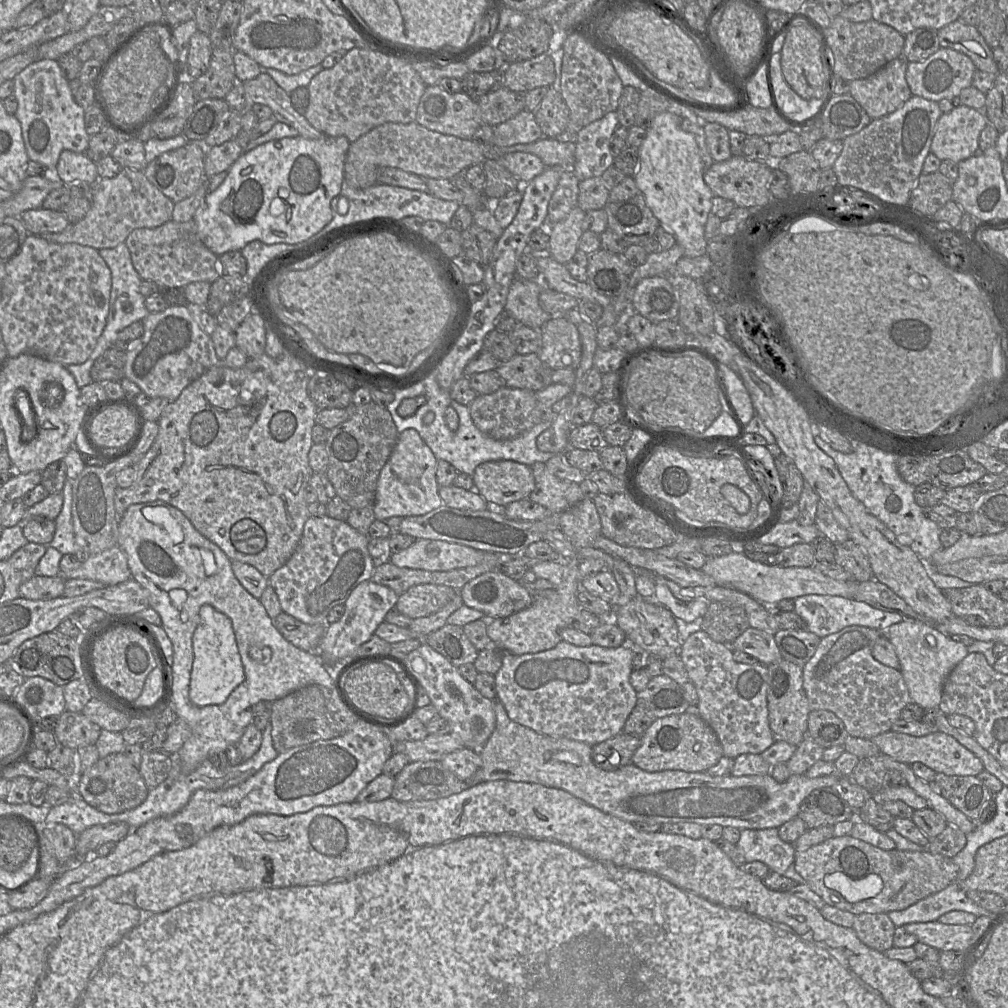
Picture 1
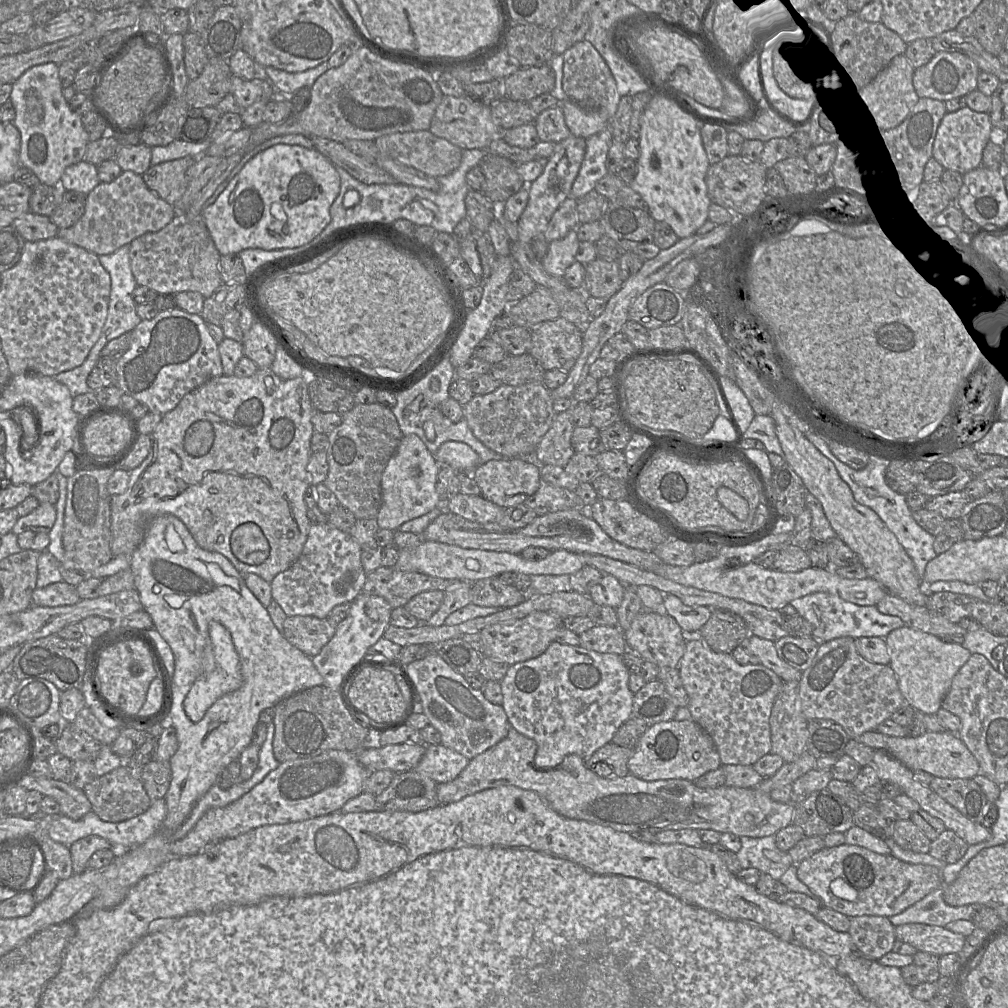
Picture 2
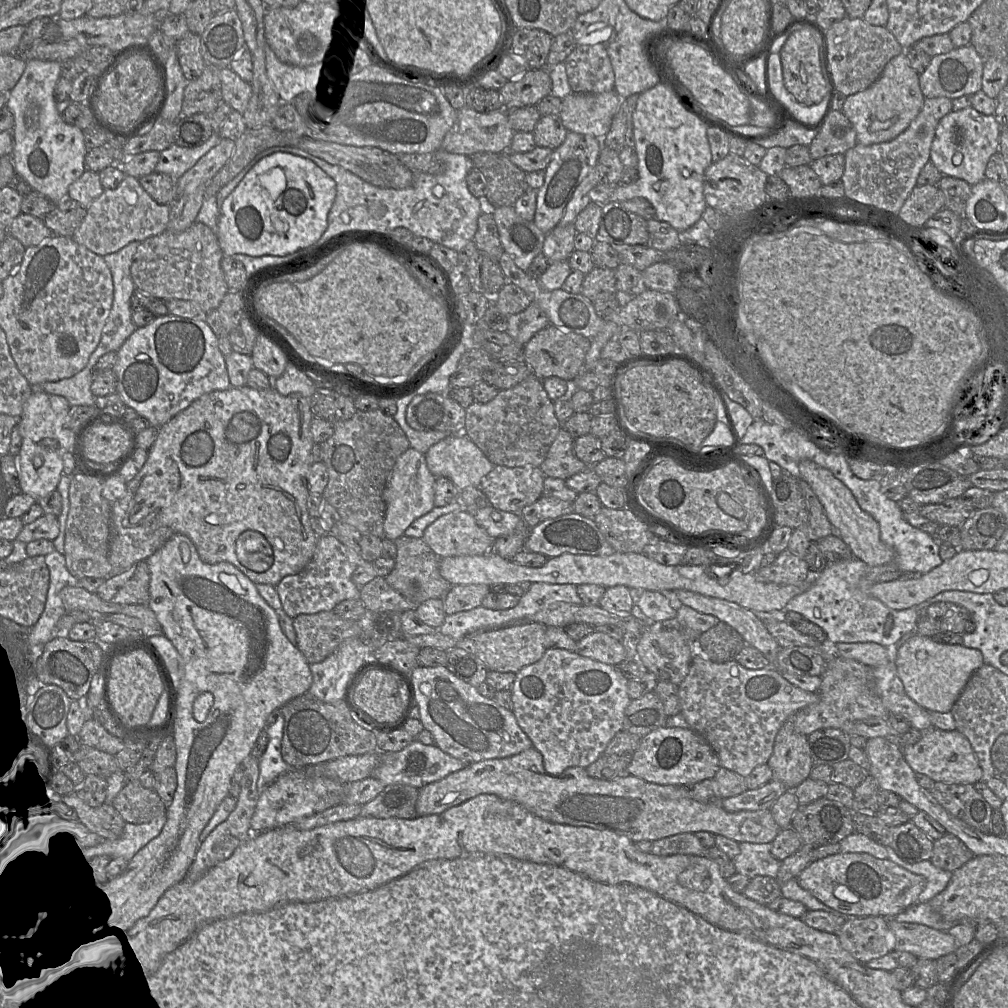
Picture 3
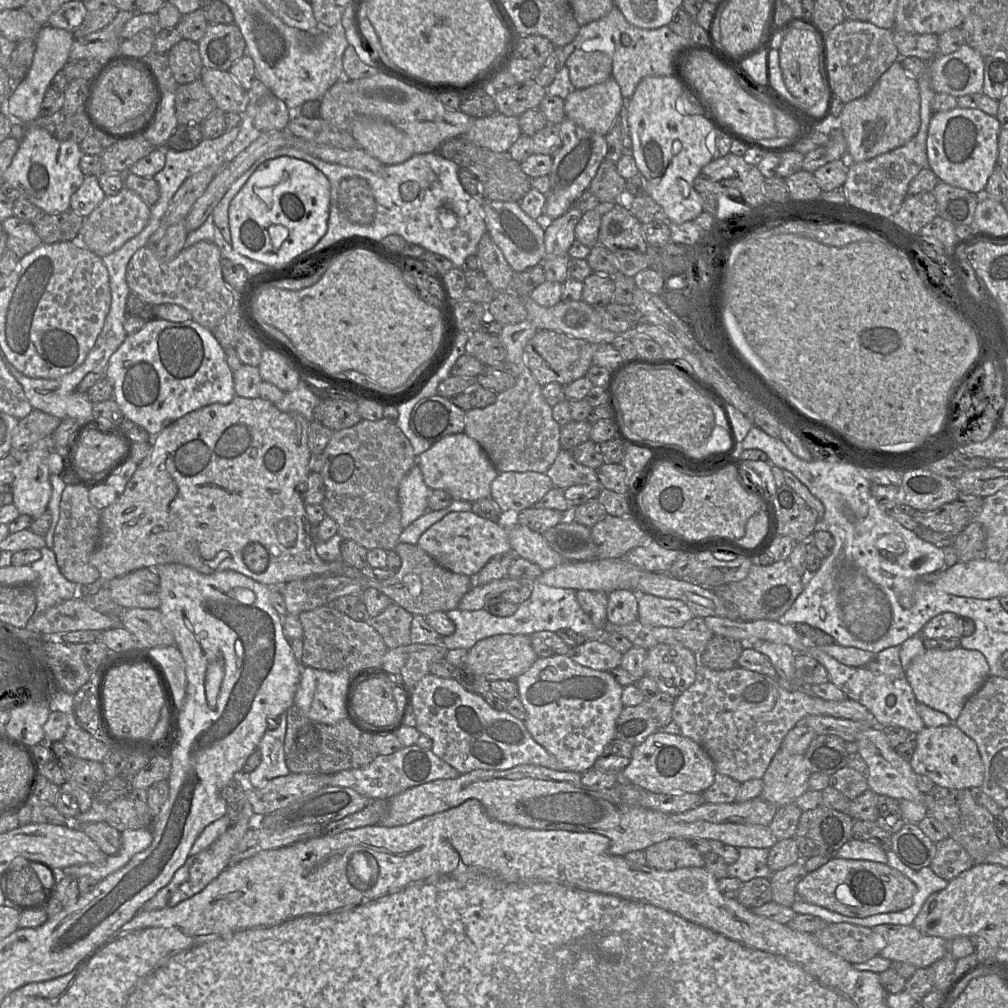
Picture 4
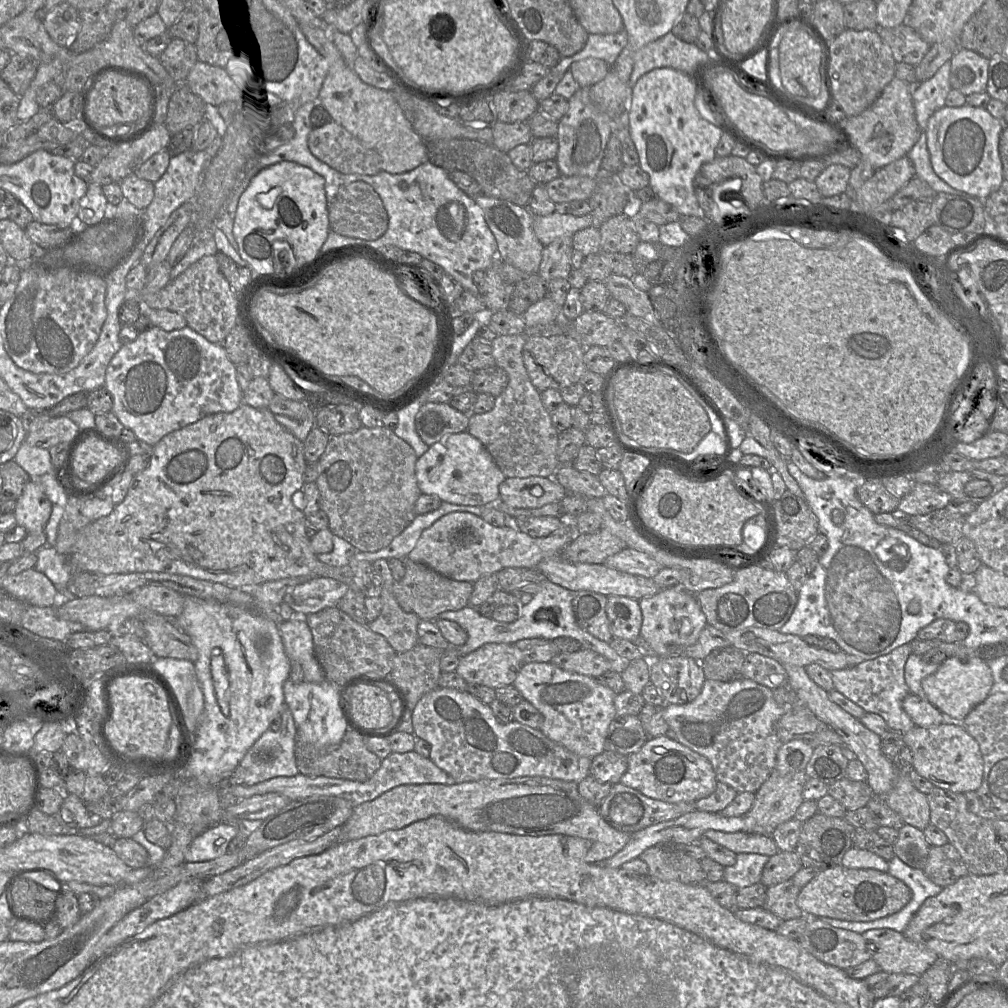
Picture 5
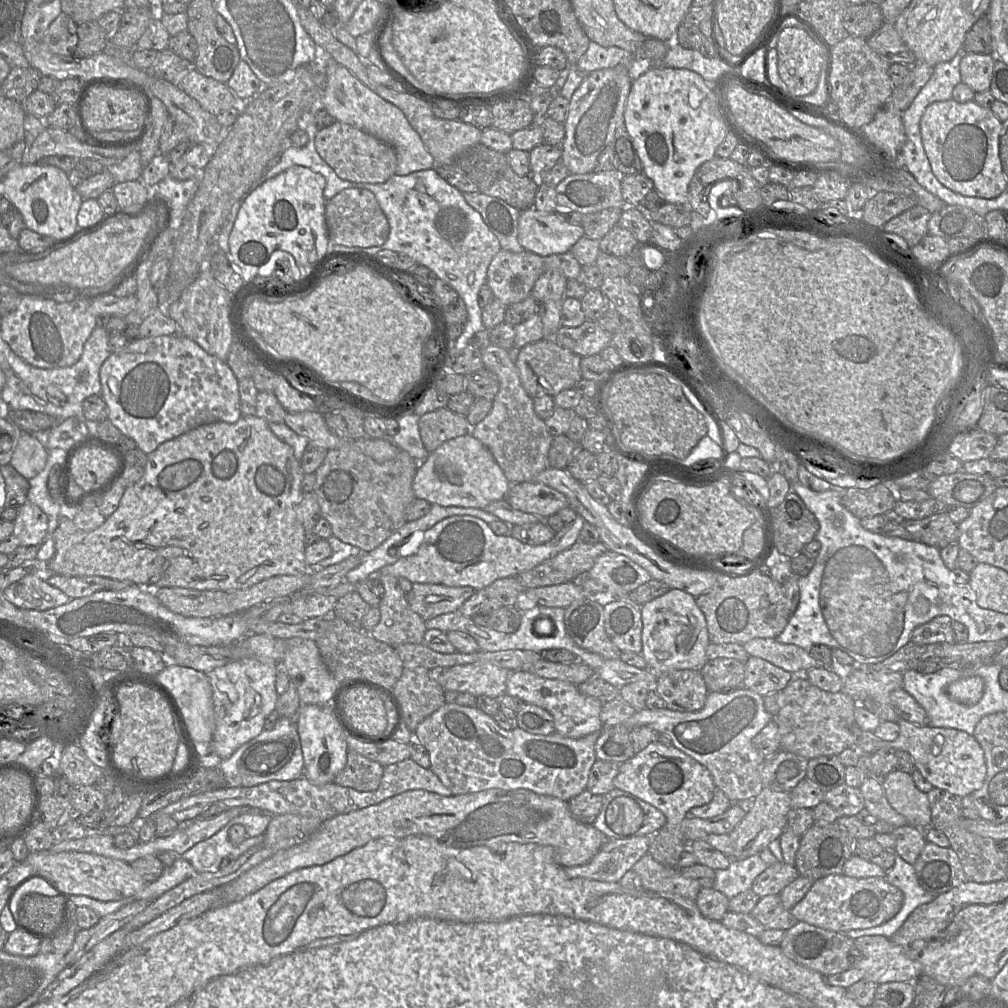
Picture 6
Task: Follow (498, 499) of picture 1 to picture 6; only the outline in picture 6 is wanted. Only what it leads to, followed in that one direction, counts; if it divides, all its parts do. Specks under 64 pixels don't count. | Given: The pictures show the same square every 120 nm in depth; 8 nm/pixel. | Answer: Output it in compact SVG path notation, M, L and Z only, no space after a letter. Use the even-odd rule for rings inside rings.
M537 481L511 484L506 500L516 510L545 518L569 506L563 493Z

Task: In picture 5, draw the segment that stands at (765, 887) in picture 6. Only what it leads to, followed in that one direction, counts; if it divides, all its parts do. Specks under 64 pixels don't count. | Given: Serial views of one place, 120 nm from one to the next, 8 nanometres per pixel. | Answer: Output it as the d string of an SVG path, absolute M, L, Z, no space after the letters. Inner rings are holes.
M778 851L769 857L762 871L761 883L767 888L792 879L802 868L802 863L796 851Z

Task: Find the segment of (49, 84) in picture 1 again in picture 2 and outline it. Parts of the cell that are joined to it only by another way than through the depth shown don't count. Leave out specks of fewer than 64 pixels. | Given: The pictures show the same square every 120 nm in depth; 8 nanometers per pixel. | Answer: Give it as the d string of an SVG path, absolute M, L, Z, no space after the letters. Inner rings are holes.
M46 63L36 65L25 71L13 84L10 101L15 108L14 125L21 135L20 164L31 169L40 182L60 188L61 177L65 169L84 160L88 145L88 135L82 124L82 117L75 113L63 96L59 78L59 65Z

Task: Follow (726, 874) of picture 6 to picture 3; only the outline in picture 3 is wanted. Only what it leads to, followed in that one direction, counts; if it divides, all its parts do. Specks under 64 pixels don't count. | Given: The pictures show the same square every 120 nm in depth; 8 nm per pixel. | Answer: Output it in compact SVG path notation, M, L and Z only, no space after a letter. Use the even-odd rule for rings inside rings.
M741 842L739 854L732 860L736 873L749 879L757 876L777 878L781 862L771 853L772 843Z

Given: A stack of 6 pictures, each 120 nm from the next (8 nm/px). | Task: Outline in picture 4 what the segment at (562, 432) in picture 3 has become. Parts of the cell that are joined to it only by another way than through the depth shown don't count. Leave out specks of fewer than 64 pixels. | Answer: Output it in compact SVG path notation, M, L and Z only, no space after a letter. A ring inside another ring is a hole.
M560 449L546 472L554 487L562 490L573 485L598 483L596 470L578 463L571 451Z

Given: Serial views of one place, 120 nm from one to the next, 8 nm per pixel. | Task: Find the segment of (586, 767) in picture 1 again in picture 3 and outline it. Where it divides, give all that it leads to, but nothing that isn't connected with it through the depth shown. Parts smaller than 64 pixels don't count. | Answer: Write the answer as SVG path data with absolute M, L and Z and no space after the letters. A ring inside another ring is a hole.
M534 747L510 757L482 760L466 765L441 780L419 788L415 806L416 815L440 814L480 794L494 794L502 799L516 802L536 816L552 823L609 830L617 835L626 836L634 843L645 840L653 842L680 833L694 834L704 831L714 836L722 835L738 844L741 842L763 844L772 843L781 831L769 810L727 812L720 805L721 800L713 799L701 803L688 798L687 788L683 786L654 784L632 775L614 780L602 780L589 776L581 767L570 767L558 775L550 775L544 769L541 753Z

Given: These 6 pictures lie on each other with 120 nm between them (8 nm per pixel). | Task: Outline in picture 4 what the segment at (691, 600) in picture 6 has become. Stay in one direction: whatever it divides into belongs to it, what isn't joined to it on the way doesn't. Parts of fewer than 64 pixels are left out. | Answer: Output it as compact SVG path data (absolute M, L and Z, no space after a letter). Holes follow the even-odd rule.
M638 594L638 620L654 627L681 627L694 617L679 599L664 599L651 594Z

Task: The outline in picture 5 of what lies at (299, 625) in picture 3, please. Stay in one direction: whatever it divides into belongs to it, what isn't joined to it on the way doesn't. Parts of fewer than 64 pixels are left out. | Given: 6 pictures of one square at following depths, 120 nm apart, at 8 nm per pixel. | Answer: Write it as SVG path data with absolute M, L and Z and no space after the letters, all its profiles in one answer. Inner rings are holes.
M337 607L308 614L305 621L312 633L315 657L326 680L338 686L348 678L359 675L391 679L389 674L397 653L381 634L371 631L367 625L355 622Z

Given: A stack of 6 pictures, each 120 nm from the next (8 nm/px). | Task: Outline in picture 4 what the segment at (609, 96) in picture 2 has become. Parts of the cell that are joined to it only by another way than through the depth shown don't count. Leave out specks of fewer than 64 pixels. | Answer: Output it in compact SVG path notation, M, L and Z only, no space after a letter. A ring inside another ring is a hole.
M577 49L569 55L565 65L576 89L584 89L612 77L612 57L603 51Z

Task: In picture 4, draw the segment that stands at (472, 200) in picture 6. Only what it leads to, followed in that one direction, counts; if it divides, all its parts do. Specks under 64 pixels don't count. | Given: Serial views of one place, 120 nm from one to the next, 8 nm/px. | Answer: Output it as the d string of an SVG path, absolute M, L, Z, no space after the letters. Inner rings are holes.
M483 201L482 207L489 235L501 249L506 261L515 273L543 262L545 227L542 220L534 220L529 217L518 202Z

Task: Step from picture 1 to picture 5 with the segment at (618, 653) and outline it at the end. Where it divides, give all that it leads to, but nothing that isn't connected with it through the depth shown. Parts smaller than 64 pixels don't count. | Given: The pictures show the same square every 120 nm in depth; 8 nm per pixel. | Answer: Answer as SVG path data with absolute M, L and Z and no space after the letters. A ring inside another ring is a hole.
M532 662L522 665L512 685L542 714L540 731L547 738L591 760L604 751L609 727L617 717L614 706L616 694L598 678L565 671L551 662Z

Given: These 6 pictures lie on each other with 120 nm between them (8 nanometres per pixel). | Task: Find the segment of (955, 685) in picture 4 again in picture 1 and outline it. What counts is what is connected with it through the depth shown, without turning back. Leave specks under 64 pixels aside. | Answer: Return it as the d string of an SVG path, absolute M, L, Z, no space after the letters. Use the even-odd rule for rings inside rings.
M904 619L891 625L882 634L885 634L895 647L911 703L916 703L924 709L938 707L942 699L944 683L956 665L968 655L967 647L951 639L952 635L944 635L915 619Z

